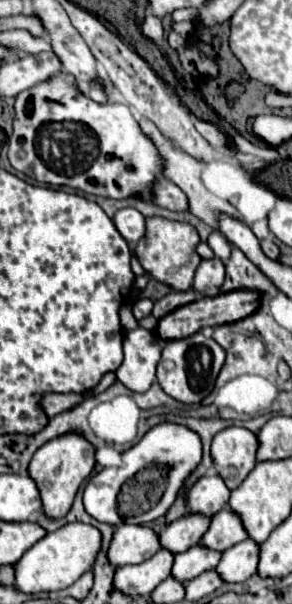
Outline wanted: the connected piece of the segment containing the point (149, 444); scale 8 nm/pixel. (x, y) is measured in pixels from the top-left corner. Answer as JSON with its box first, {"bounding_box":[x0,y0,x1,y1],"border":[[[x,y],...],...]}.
{"bounding_box":[83,422,203,524],"border":[[[161,422],[123,452],[121,466],[103,468],[97,472],[83,492],[85,510],[99,522],[119,524],[147,524],[167,514],[183,488],[189,474],[203,458],[201,436],[191,428],[175,422]]]}

